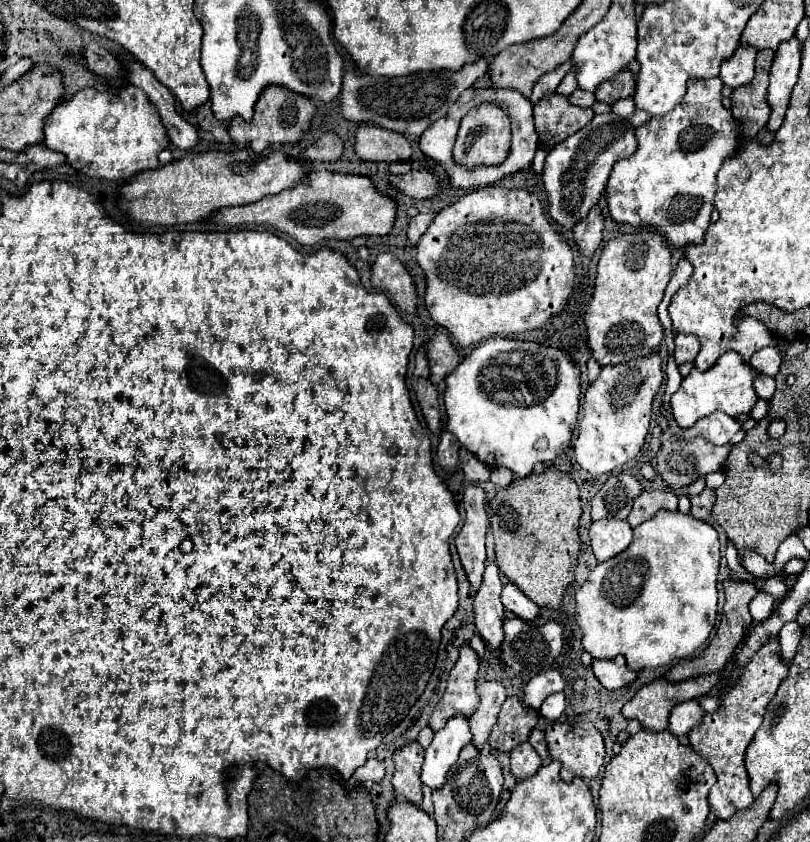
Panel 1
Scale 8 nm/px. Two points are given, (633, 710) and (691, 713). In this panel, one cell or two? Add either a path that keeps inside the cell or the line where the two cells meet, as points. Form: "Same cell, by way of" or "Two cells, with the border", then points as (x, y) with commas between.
Two cells, with the border (669, 728), (668, 721), (671, 710), (681, 702), (696, 699)

